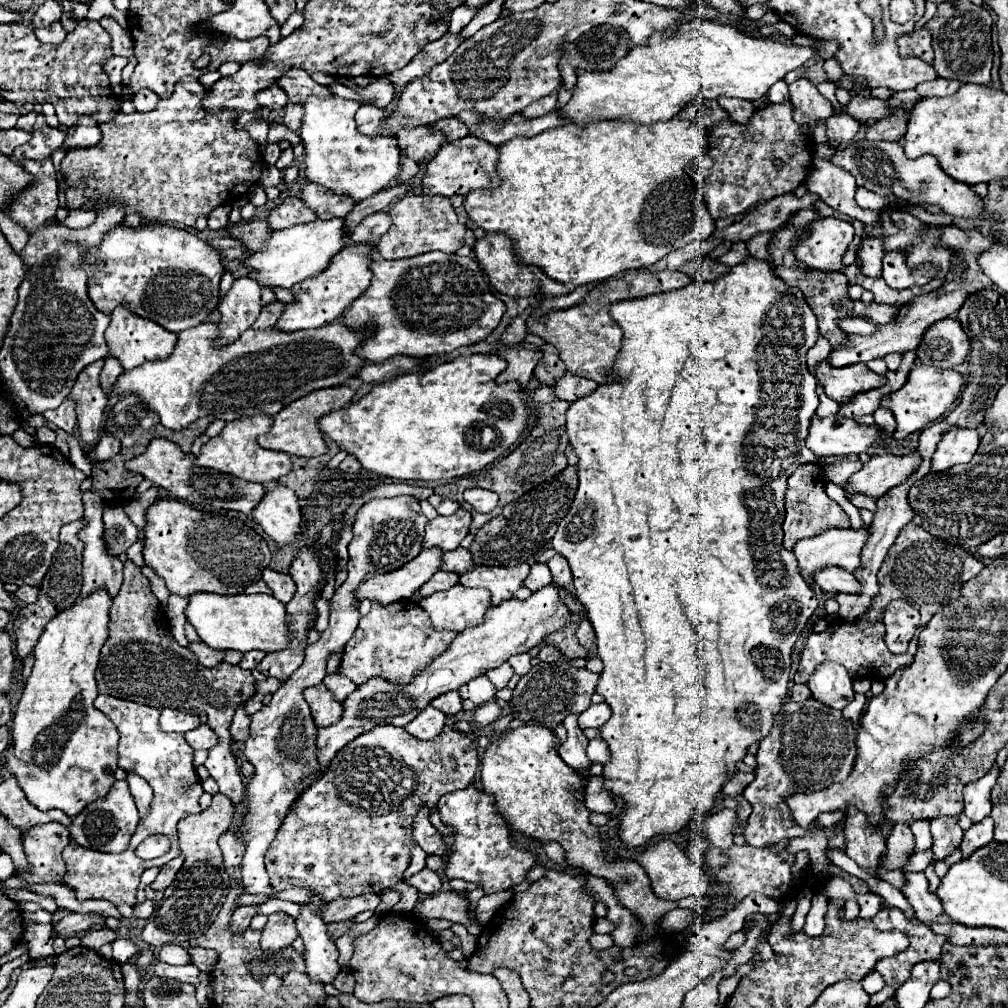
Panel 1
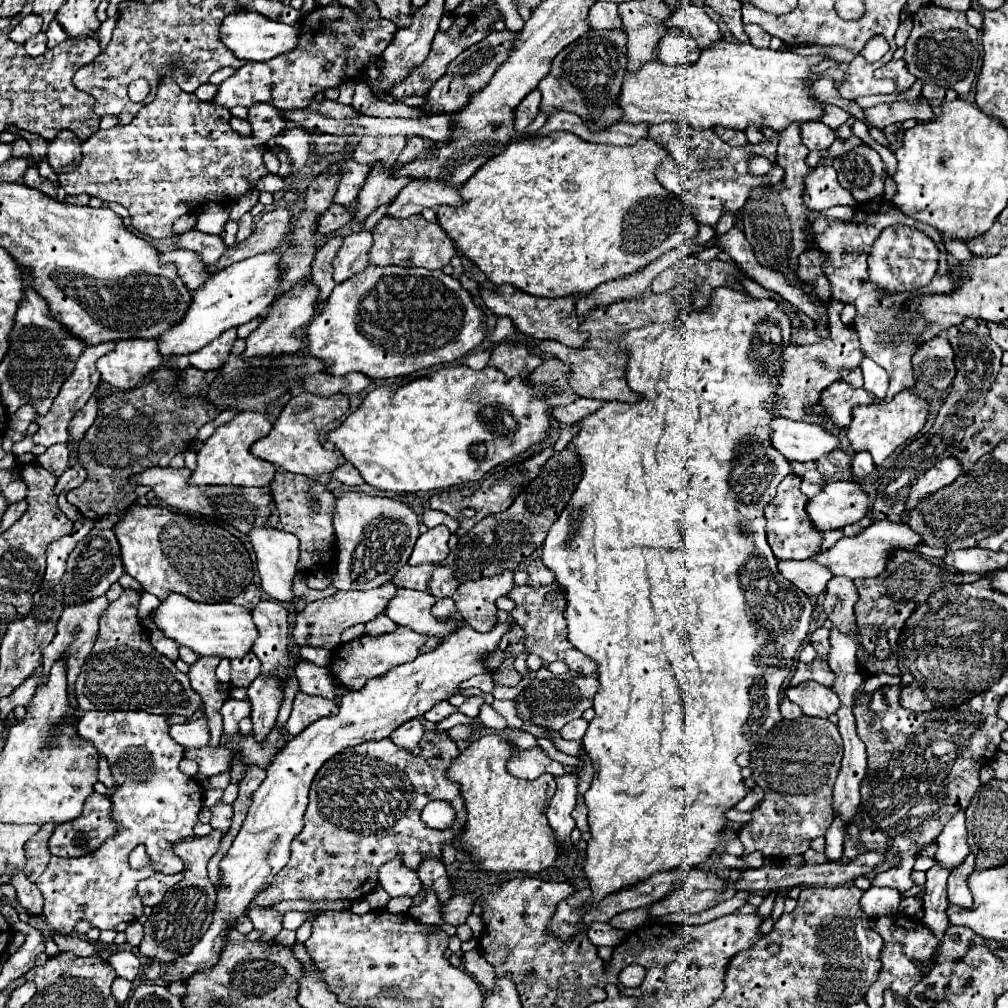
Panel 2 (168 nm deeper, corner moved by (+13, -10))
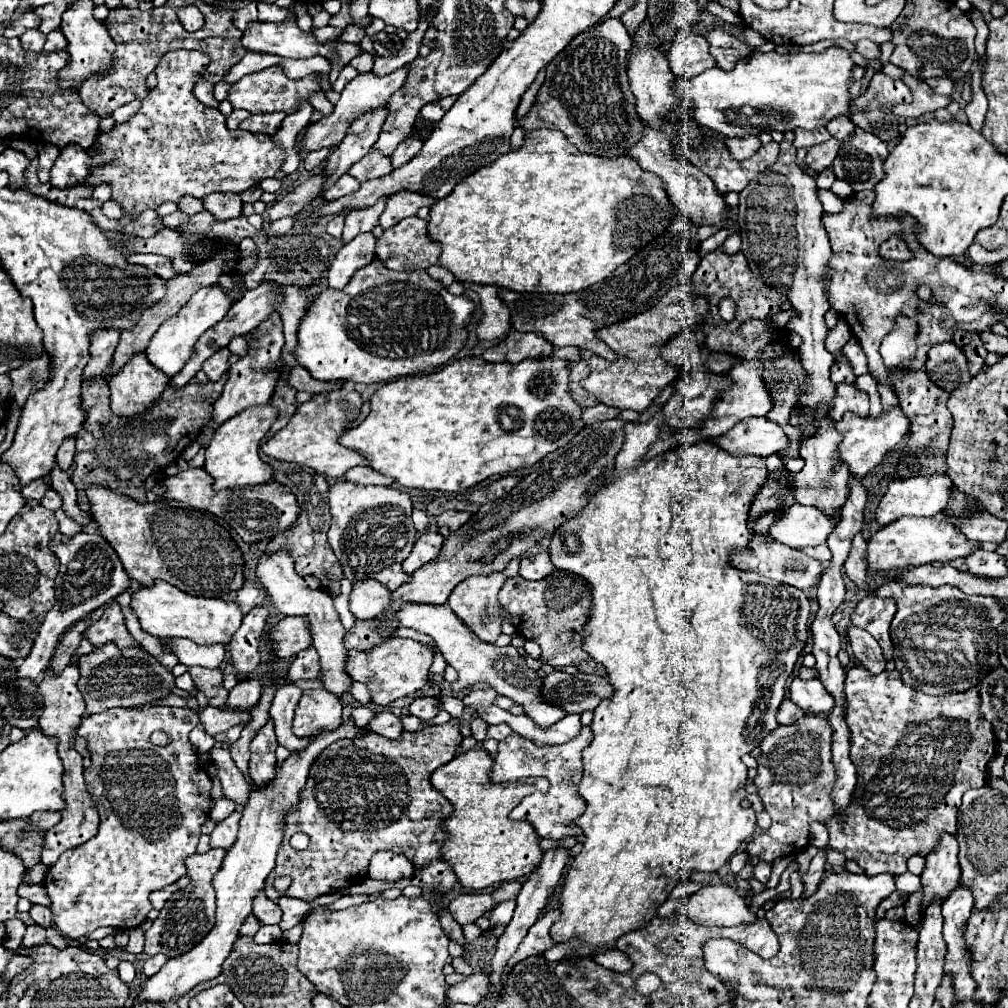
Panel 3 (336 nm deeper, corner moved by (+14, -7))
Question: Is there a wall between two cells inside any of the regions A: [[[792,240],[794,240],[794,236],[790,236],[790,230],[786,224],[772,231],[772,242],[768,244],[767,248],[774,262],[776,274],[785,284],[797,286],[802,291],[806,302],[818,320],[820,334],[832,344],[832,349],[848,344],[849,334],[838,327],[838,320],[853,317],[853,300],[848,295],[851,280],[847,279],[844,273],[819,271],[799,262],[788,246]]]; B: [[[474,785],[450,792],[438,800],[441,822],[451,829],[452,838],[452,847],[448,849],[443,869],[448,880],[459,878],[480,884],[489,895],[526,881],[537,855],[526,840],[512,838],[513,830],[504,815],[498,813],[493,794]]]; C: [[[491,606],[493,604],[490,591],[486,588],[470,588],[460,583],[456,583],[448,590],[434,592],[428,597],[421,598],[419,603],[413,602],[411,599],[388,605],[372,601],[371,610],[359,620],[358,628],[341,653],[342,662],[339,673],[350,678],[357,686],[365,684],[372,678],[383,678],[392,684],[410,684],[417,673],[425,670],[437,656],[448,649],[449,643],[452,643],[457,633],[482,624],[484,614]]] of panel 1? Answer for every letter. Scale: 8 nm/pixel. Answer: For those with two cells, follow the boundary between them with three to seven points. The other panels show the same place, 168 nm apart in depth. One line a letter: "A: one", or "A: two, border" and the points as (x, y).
A: one
B: one
C: two, border (419, 603), (435, 629), (447, 629), (457, 632)

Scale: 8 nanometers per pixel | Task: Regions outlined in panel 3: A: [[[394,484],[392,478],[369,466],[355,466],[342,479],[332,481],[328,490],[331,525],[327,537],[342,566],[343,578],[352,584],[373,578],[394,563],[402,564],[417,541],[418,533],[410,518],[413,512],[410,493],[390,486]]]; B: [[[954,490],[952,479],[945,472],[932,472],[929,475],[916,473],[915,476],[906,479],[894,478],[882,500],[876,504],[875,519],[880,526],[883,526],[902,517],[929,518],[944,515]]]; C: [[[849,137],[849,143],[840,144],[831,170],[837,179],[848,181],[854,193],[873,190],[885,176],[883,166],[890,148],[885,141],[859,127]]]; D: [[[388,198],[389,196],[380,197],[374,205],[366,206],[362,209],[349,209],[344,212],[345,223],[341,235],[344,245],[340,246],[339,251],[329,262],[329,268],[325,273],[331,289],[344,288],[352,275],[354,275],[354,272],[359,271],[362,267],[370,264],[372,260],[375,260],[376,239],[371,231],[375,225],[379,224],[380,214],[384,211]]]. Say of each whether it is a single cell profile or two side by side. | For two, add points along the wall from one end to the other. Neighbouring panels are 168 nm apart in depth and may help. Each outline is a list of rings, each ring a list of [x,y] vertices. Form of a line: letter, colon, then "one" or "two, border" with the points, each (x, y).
A: two, border (342, 479), (355, 484), (389, 486)
B: one
C: one
D: two, border (370, 232), (360, 232), (344, 242)

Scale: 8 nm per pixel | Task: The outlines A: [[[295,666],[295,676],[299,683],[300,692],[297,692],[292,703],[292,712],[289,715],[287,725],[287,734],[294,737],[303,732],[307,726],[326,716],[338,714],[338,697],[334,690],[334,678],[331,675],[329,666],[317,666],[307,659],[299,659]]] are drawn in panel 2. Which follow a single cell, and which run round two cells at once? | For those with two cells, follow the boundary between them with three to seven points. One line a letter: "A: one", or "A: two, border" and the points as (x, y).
A: two, border (300, 692), (322, 695), (337, 700)

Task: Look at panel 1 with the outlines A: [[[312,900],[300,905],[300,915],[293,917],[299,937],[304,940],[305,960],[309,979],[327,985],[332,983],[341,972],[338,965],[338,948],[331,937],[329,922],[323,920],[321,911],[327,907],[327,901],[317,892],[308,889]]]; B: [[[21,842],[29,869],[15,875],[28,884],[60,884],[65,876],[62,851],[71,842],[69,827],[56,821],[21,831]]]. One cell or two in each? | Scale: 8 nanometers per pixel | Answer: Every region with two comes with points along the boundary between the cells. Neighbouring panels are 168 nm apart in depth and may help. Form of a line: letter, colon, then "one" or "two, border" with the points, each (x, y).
A: one
B: one

